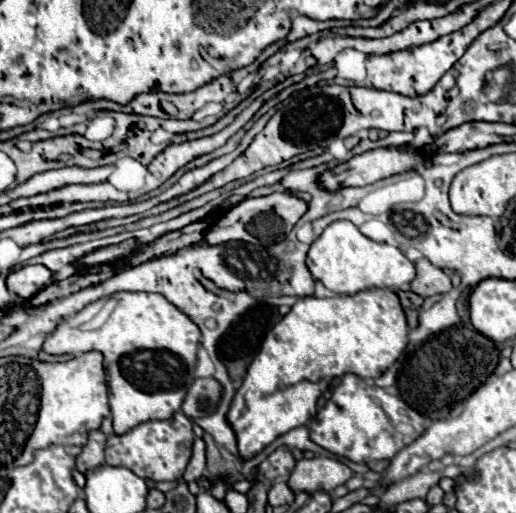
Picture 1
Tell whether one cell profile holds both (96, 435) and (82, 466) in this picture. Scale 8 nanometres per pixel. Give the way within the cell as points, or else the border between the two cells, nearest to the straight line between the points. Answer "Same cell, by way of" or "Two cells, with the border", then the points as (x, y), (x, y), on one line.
Same cell, by way of (91, 440)

